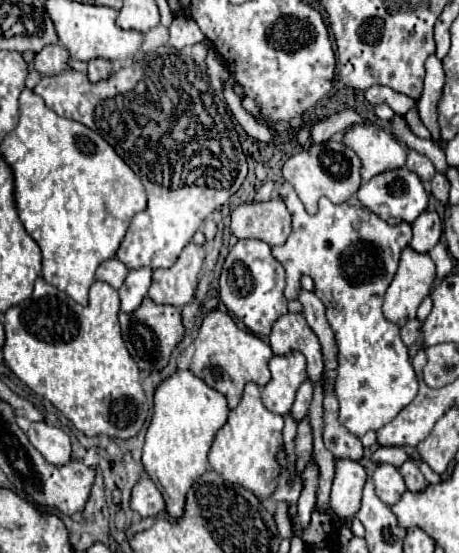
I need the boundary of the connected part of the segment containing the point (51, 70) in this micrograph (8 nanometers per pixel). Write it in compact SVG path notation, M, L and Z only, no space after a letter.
M48 45L34 57L34 67L40 75L50 77L68 69L70 55L62 45Z

